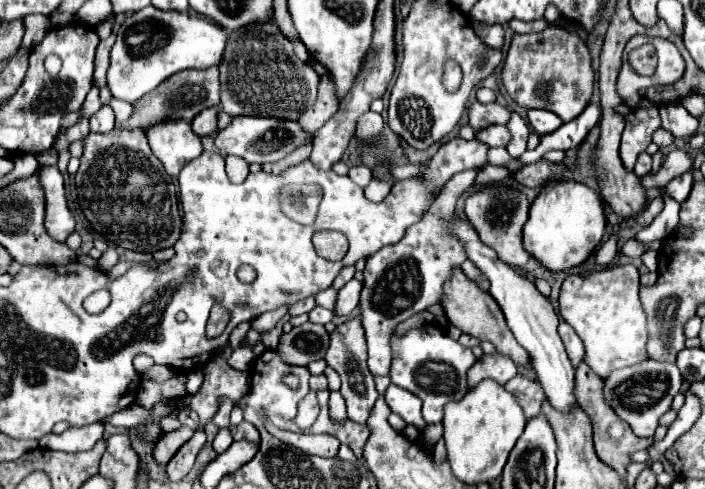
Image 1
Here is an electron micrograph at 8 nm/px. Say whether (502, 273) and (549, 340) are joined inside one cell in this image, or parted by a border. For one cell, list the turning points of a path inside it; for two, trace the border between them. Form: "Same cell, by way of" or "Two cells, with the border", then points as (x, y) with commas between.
Same cell, by way of (548, 340)

